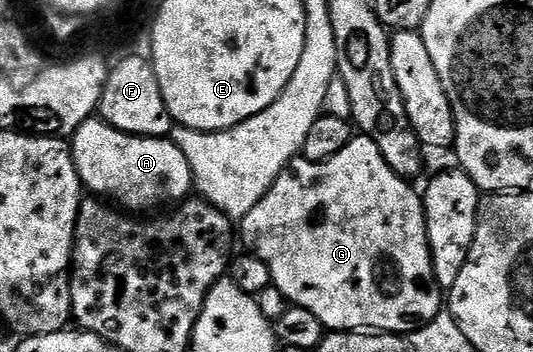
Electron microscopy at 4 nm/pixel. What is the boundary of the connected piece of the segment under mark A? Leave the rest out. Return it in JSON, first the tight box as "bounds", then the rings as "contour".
{"bounds":[72,117,194,213],"contour":[[[91,117],[74,132],[72,150],[83,188],[91,196],[105,197],[130,213],[150,213],[165,208],[165,203],[177,205],[194,187],[188,157],[166,137],[144,139],[141,135],[129,135],[109,127],[101,118]]]}

